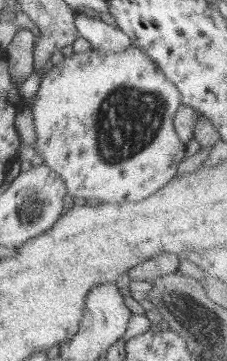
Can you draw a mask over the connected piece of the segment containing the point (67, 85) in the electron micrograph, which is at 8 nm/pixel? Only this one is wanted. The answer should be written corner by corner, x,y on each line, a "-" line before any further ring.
130,44
122,52
101,52
89,49
87,51
74,53
70,57
64,57
64,60
58,65
53,66
41,77
41,83
37,90
36,101
32,106
32,116
34,122
34,150
36,151
37,161
48,166
53,172
58,172
62,176
63,183
67,189
68,198
94,198
101,203
118,204
125,201
140,201
155,194
166,183
175,177
178,171
178,165
186,157
186,146
178,139
174,131
174,115
181,105
181,94
178,88
174,86
164,76
164,72
156,66
156,62
138,46

